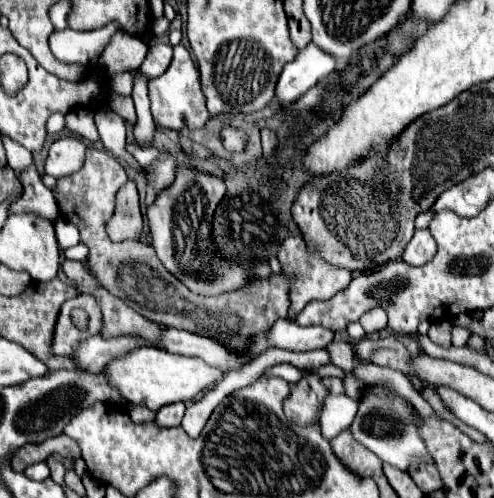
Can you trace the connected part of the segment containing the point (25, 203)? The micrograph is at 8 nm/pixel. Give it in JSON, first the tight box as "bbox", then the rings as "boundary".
{"bbox":[11,164,59,220],"boundary":[[[35,164],[15,174],[21,180],[25,192],[23,192],[23,198],[11,206],[11,212],[35,212],[35,214],[41,214],[43,218],[55,220],[59,216],[59,208],[55,204],[51,190],[45,188],[45,184],[41,182]]]}

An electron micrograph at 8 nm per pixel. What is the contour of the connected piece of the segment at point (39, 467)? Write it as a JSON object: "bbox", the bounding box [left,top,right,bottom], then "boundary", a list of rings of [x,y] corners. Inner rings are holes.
{"bbox":[25,462,51,482],"boundary":[[[37,462],[37,464],[31,464],[31,466],[25,470],[25,476],[31,478],[31,480],[41,482],[41,480],[47,480],[47,478],[51,476],[51,472],[49,472],[49,466],[47,466],[45,462]]]}

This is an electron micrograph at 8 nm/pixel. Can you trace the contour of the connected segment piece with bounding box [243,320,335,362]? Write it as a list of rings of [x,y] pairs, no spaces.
[[[277,320],[275,326],[271,328],[271,332],[267,332],[267,336],[259,336],[259,344],[255,344],[255,352],[251,352],[251,356],[247,356],[247,360],[243,360],[243,362],[249,362],[255,354],[265,352],[271,346],[285,348],[285,350],[293,350],[293,352],[307,352],[307,350],[325,348],[327,344],[333,342],[333,338],[335,338],[335,332],[331,332],[325,326],[301,326],[301,324],[291,322],[291,320]]]

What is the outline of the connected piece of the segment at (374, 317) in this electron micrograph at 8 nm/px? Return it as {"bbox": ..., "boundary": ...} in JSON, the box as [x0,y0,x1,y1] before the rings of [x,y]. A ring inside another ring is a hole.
{"bbox":[359,308,387,334],"boundary":[[[373,308],[367,314],[363,314],[359,322],[361,322],[361,326],[363,326],[363,330],[367,334],[373,334],[373,332],[379,332],[379,330],[385,328],[387,316],[385,316],[385,312],[381,308]]]}

